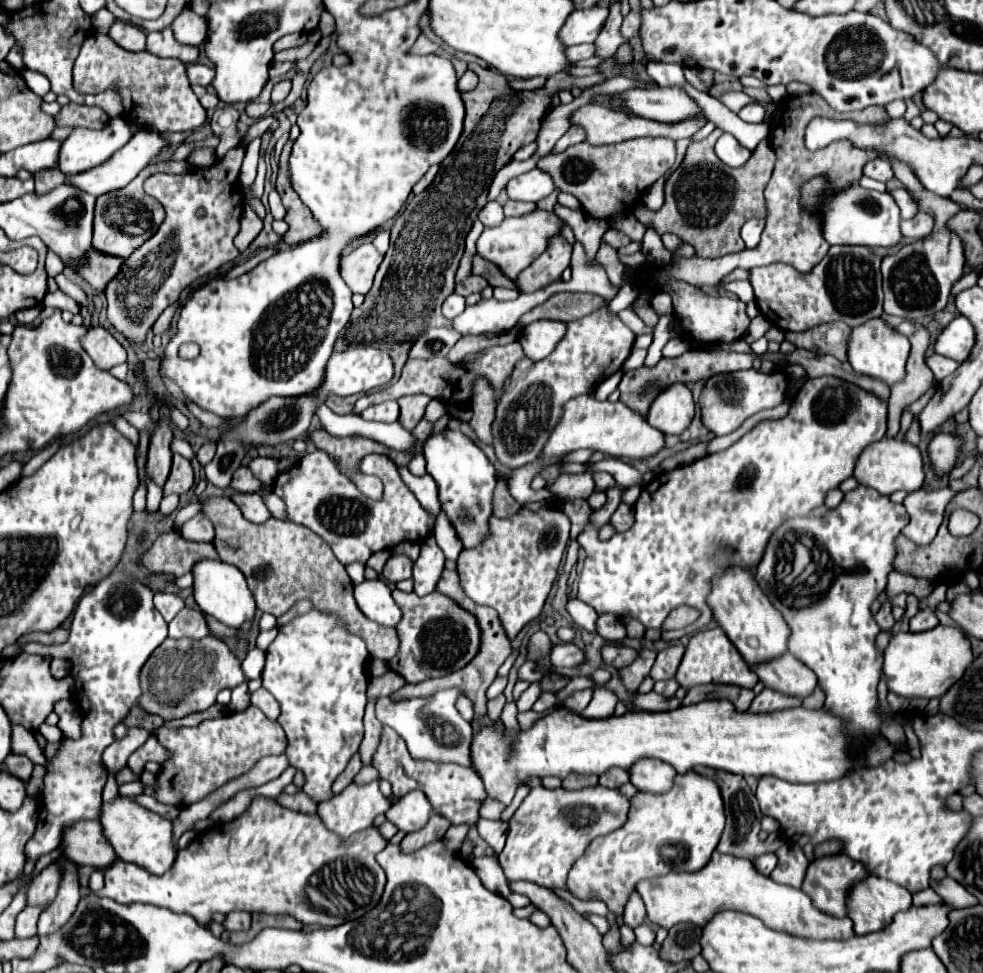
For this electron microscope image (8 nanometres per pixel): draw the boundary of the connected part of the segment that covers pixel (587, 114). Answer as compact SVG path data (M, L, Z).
M586 104L586 106L578 108L576 112L572 112L572 116L570 116L570 126L584 128L584 132L586 132L584 142L588 142L590 146L608 146L608 144L634 140L634 138L670 138L670 140L690 138L694 132L698 132L704 126L704 122L706 122L704 118L696 118L696 120L686 120L686 122L670 126L670 124L646 120L642 116L624 116L618 112L610 112L598 104Z

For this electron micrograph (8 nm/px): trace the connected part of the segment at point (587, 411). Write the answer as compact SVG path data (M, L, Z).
M586 394L586 396L578 396L578 398L572 398L570 402L566 402L564 416L558 422L558 426L554 428L542 454L562 456L572 450L592 448L592 450L610 454L614 458L644 460L644 458L656 456L664 446L666 446L664 434L660 430L656 430L654 426L650 426L642 414L630 410L622 402L616 402L616 404L612 404L608 400L600 402L600 400L594 400L590 394Z

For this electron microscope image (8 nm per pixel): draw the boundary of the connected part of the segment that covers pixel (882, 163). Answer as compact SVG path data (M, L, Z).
M874 158L874 162L866 162L864 166L864 176L870 176L874 180L880 180L880 182L888 182L890 178L894 178L894 172L892 172L892 166L886 158Z

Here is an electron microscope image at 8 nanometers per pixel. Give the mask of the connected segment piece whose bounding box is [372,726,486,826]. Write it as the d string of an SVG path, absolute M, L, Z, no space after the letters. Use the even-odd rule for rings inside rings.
M384 726L380 734L378 748L372 756L372 766L380 772L380 778L388 780L392 784L394 796L400 798L410 790L420 790L426 794L428 802L432 804L434 810L440 814L446 814L446 818L452 824L462 824L468 822L470 826L476 824L478 820L478 810L482 800L486 798L486 790L482 784L482 778L474 768L464 768L458 764L434 764L434 762L414 762L406 750L406 742L402 740L396 730Z

